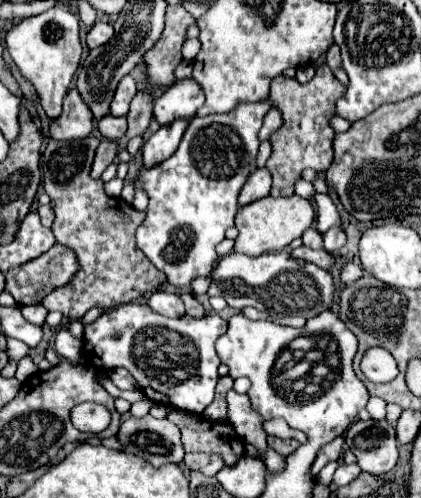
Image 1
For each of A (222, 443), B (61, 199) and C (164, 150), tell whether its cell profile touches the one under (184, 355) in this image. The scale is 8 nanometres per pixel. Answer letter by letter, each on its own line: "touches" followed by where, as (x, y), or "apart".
A: touches (185, 411)
B: touches (120, 305)
C: apart

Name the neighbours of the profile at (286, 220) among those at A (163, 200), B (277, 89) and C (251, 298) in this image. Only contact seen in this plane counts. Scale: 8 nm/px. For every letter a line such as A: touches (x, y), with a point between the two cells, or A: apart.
A: touches (235, 216)
B: touches (281, 196)
C: touches (258, 255)

